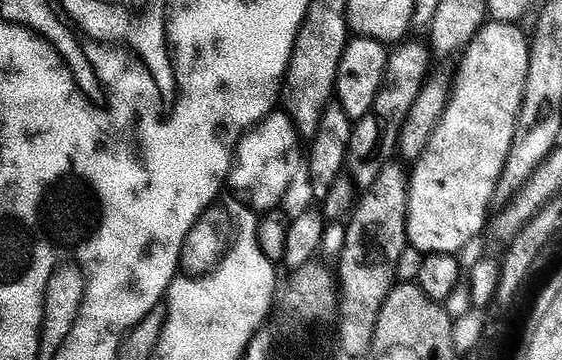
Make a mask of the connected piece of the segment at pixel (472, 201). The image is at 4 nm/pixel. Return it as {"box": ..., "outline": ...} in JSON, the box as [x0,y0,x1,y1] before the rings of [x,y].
{"box":[405,21,531,255],"outline":[[[486,21],[460,55],[461,67],[457,70],[457,78],[455,74],[452,79],[447,108],[423,156],[412,167],[409,179],[409,215],[405,217],[405,233],[408,245],[420,250],[422,255],[456,255],[457,250],[463,249],[481,229],[486,229],[493,193],[511,152],[527,84],[531,42],[521,28],[512,22]]]}

